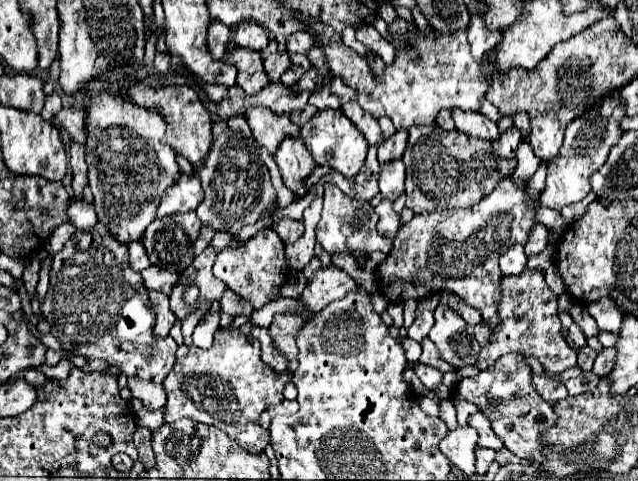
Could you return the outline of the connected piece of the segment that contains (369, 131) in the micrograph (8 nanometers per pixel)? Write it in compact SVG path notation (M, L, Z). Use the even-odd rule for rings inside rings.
M350 100L348 104L342 106L342 112L358 126L358 130L366 136L368 144L376 144L376 142L382 140L382 130L380 130L380 126L378 126L376 118L374 118L370 112L364 112L358 102Z

